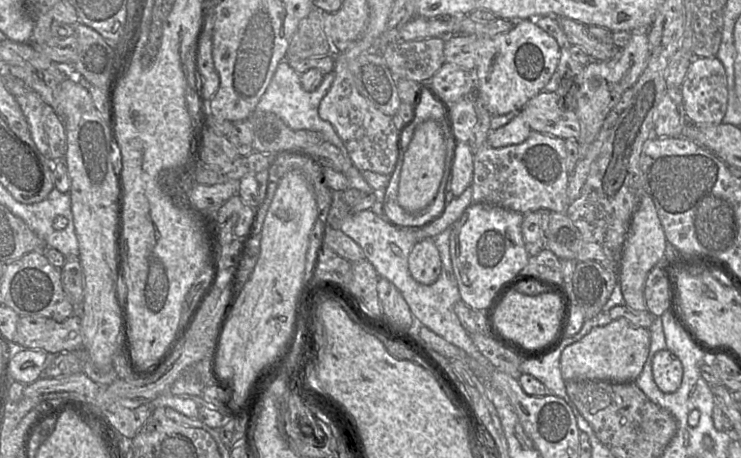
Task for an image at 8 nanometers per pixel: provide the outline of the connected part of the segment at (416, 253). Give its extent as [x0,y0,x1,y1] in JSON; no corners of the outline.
[408,238,441,285]

